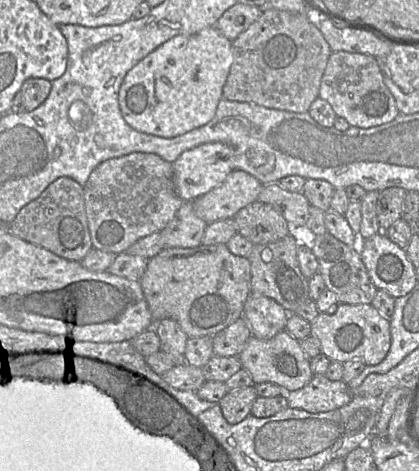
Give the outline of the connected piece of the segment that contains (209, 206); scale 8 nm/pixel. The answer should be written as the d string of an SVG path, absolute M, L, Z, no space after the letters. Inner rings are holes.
M234 169L221 184L193 200L194 212L207 224L233 218L241 208L257 201L263 186L251 174Z

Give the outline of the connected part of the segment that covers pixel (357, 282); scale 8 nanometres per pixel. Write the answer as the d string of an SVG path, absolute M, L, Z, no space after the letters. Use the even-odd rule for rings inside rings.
M328 231L321 235L307 237L309 237L312 251L319 263L318 273L322 275L327 289L336 294L339 303L371 304L378 289L369 278L361 254L332 236Z

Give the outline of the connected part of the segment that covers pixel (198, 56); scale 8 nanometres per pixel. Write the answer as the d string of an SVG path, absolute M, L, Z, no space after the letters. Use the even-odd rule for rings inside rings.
M213 26L193 35L177 35L140 60L125 75L118 104L133 129L173 138L204 126L215 116L232 64L231 41Z

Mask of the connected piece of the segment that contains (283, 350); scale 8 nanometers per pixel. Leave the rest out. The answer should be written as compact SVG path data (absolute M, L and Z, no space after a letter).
M286 329L270 340L261 340L252 336L238 357L242 368L249 372L254 384L272 382L287 391L295 391L303 388L314 376L310 368L310 358L303 351L300 341L290 335Z

